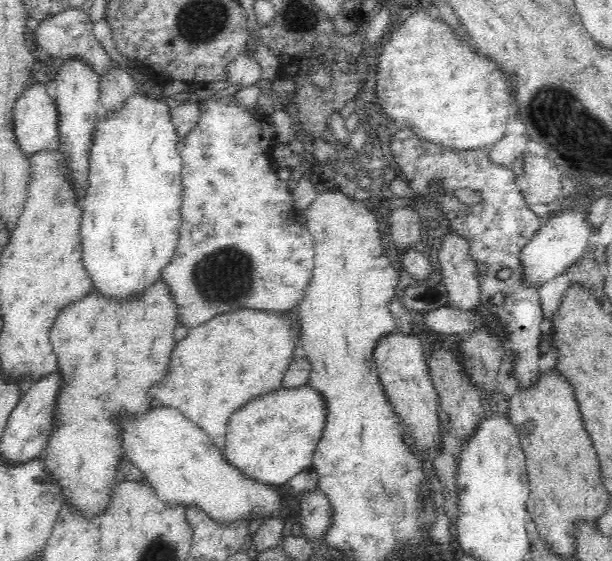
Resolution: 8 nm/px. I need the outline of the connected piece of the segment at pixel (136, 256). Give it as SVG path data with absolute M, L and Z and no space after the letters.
M135 91L117 109L98 113L88 153L80 236L82 261L91 275L93 287L105 296L123 300L138 296L162 277L164 266L172 258L180 224L183 164L178 150L179 139L168 104Z

